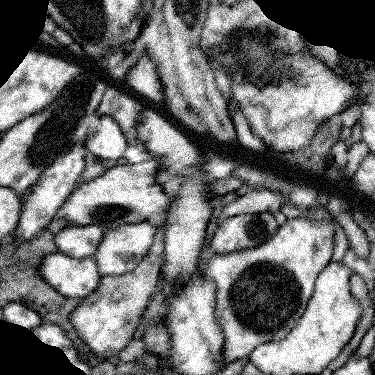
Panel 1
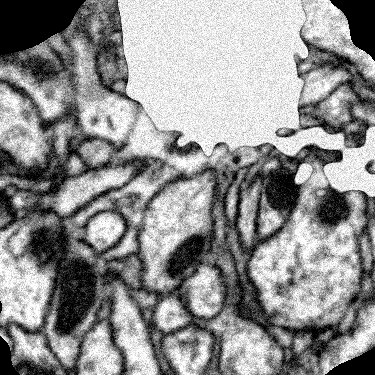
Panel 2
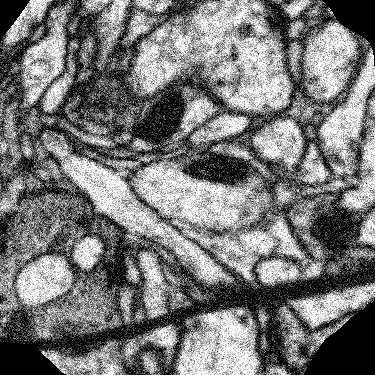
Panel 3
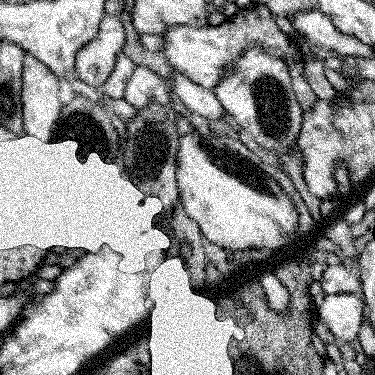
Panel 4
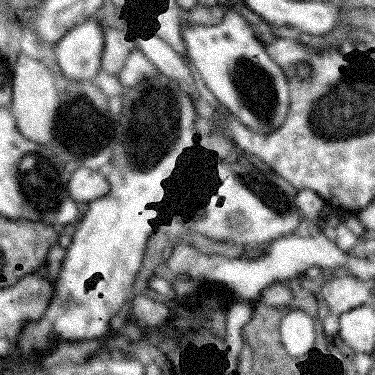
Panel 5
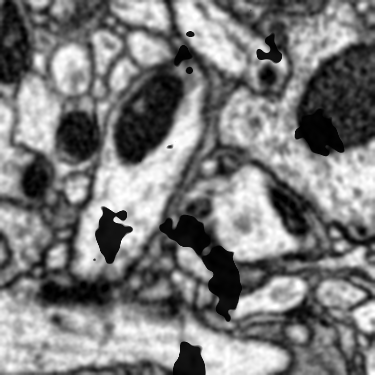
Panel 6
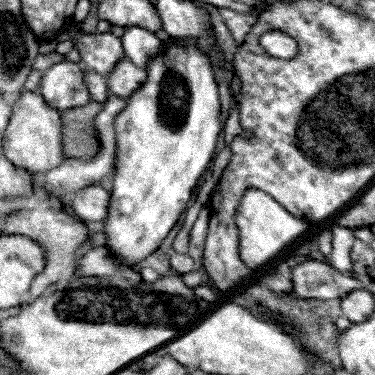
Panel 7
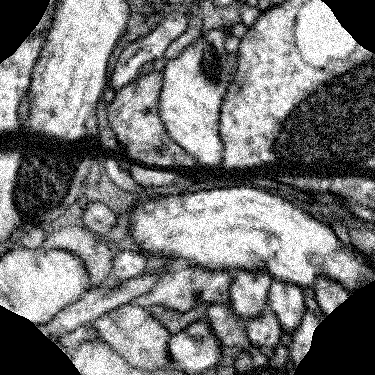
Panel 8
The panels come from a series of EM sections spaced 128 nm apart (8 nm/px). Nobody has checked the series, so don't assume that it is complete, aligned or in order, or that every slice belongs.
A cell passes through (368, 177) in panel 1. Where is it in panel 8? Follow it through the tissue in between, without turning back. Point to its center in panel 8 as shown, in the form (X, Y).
(130, 63)

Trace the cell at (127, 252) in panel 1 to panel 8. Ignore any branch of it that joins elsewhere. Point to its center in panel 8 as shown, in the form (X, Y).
(248, 294)

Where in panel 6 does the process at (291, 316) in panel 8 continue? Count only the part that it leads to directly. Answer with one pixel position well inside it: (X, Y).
(151, 52)

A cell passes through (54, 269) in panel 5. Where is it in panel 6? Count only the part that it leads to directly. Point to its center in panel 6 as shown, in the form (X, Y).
(58, 256)

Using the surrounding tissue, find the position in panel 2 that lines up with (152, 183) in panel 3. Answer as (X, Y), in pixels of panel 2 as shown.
(221, 166)

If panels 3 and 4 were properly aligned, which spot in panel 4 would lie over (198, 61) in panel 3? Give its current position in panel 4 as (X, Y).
(271, 79)

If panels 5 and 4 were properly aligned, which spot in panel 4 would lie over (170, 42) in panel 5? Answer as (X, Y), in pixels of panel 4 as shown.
(178, 59)

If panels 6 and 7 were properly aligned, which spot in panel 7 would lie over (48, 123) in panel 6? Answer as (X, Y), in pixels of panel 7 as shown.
(45, 127)

